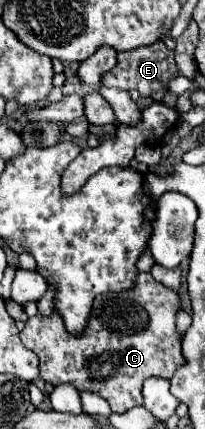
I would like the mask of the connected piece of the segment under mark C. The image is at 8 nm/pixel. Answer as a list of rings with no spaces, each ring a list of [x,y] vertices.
[[[139,273],[137,285],[131,291],[125,293],[107,293],[99,295],[93,303],[93,311],[89,317],[89,325],[83,337],[73,337],[65,331],[63,319],[59,313],[53,313],[51,317],[35,315],[27,321],[25,329],[19,333],[23,345],[39,355],[41,359],[41,377],[53,385],[59,383],[71,383],[79,391],[91,391],[101,395],[115,413],[125,413],[137,405],[143,405],[141,385],[147,377],[165,377],[171,379],[179,365],[183,365],[185,357],[181,351],[183,335],[175,327],[175,315],[181,309],[179,293],[161,285],[153,279],[151,273]]]

